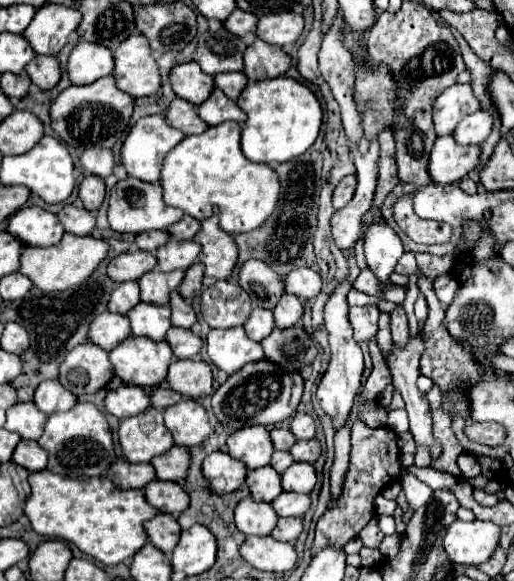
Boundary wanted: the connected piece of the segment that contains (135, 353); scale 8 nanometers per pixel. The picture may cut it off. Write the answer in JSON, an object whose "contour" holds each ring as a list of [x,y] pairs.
{"contour":[[[128,336],[122,344],[118,344],[118,348],[110,352],[114,374],[124,382],[142,388],[154,388],[166,380],[172,358],[174,356],[168,342],[152,342],[136,336]]]}

